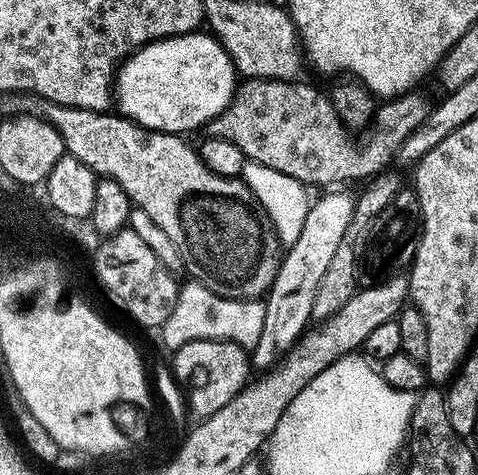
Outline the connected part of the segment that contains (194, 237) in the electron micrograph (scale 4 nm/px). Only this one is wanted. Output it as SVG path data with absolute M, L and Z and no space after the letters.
M35 96L29 97L27 101L27 113L49 122L58 136L62 136L67 153L82 160L82 164L86 164L86 168L90 168L99 177L113 178L122 184L133 207L146 212L170 236L171 243L180 253L183 269L188 270L189 279L200 282L210 292L222 297L260 300L267 295L280 267L282 247L271 222L262 213L256 197L243 180L210 172L210 168L202 164L197 147L184 142L188 140L179 134L147 130L145 126L131 122L116 112L59 106Z

